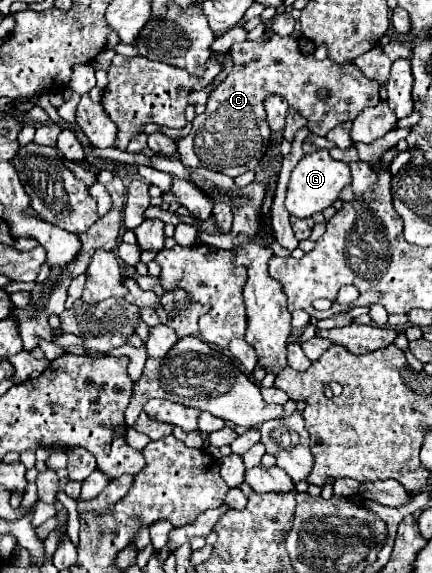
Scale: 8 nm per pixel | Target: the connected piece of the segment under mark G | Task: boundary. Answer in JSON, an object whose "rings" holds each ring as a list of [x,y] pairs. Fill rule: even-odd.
{"rings":[[[318,149],[310,155],[304,155],[290,175],[290,183],[286,191],[286,209],[290,215],[296,217],[312,217],[316,211],[324,211],[326,207],[330,207],[338,199],[338,193],[350,181],[352,181],[350,167],[342,161],[332,159],[326,149]]]}

